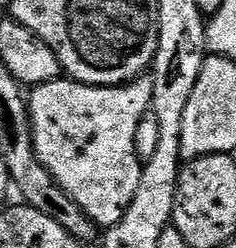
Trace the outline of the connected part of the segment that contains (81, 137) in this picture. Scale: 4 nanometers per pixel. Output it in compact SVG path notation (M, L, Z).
M61 76L54 82L35 87L27 95L28 120L37 160L97 227L107 228L118 224L126 208L130 208L134 192L138 192L142 163L134 148L134 132L138 132L142 116L151 111L153 96L154 84L148 76L135 78L122 86L87 86Z

